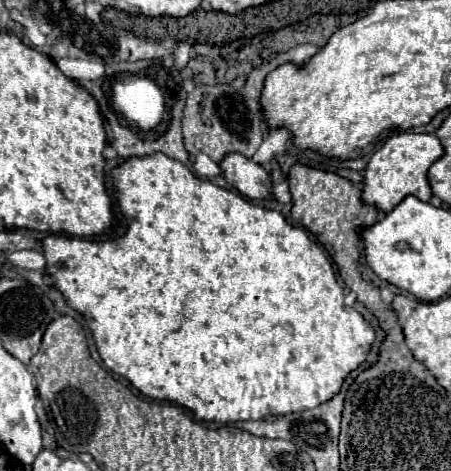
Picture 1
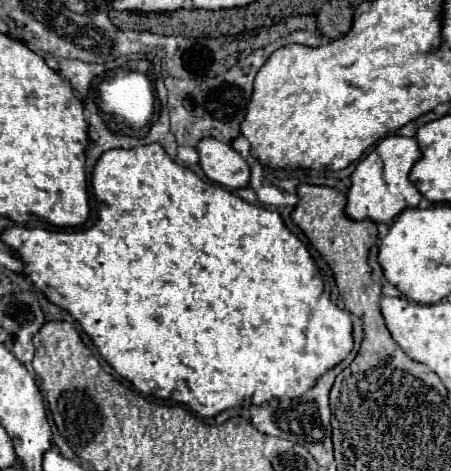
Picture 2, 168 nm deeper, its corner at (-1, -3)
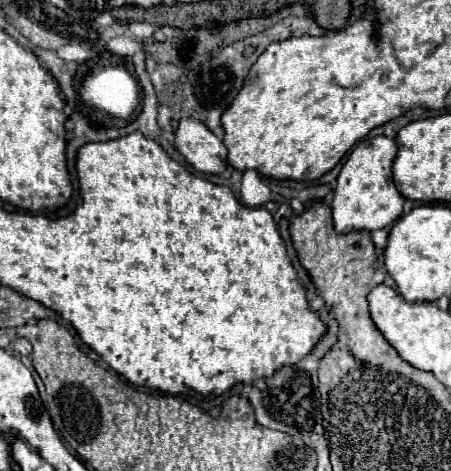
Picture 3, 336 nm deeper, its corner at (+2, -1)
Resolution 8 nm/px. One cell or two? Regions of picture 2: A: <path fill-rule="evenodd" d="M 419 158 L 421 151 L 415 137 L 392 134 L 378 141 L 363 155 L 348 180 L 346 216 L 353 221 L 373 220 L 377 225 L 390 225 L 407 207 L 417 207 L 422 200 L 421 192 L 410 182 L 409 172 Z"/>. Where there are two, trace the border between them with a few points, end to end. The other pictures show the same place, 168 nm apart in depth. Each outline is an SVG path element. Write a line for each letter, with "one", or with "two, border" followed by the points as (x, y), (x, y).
A: one

